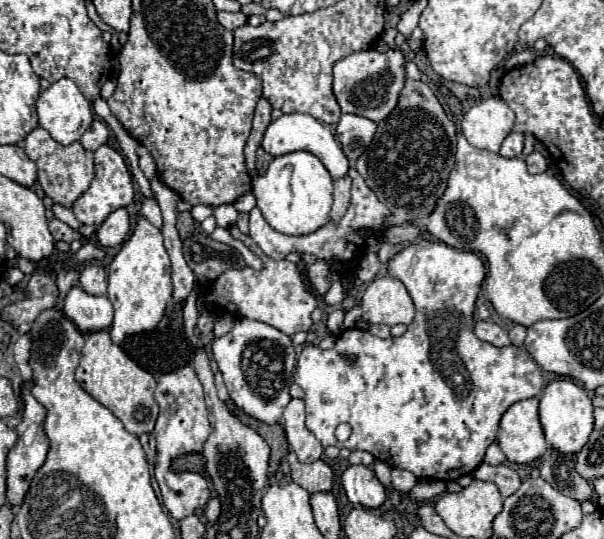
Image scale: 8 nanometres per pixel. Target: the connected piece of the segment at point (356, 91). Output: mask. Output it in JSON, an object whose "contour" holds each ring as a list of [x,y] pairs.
{"contour":[[[396,28],[384,30],[382,39],[392,47],[386,53],[378,53],[376,49],[366,49],[366,51],[354,53],[350,57],[344,57],[334,65],[332,91],[334,91],[334,97],[336,97],[342,113],[360,115],[360,117],[366,117],[366,119],[378,123],[378,121],[386,119],[386,115],[396,107],[404,77],[406,77],[404,55],[398,47],[394,47],[396,35],[398,35]]]}

